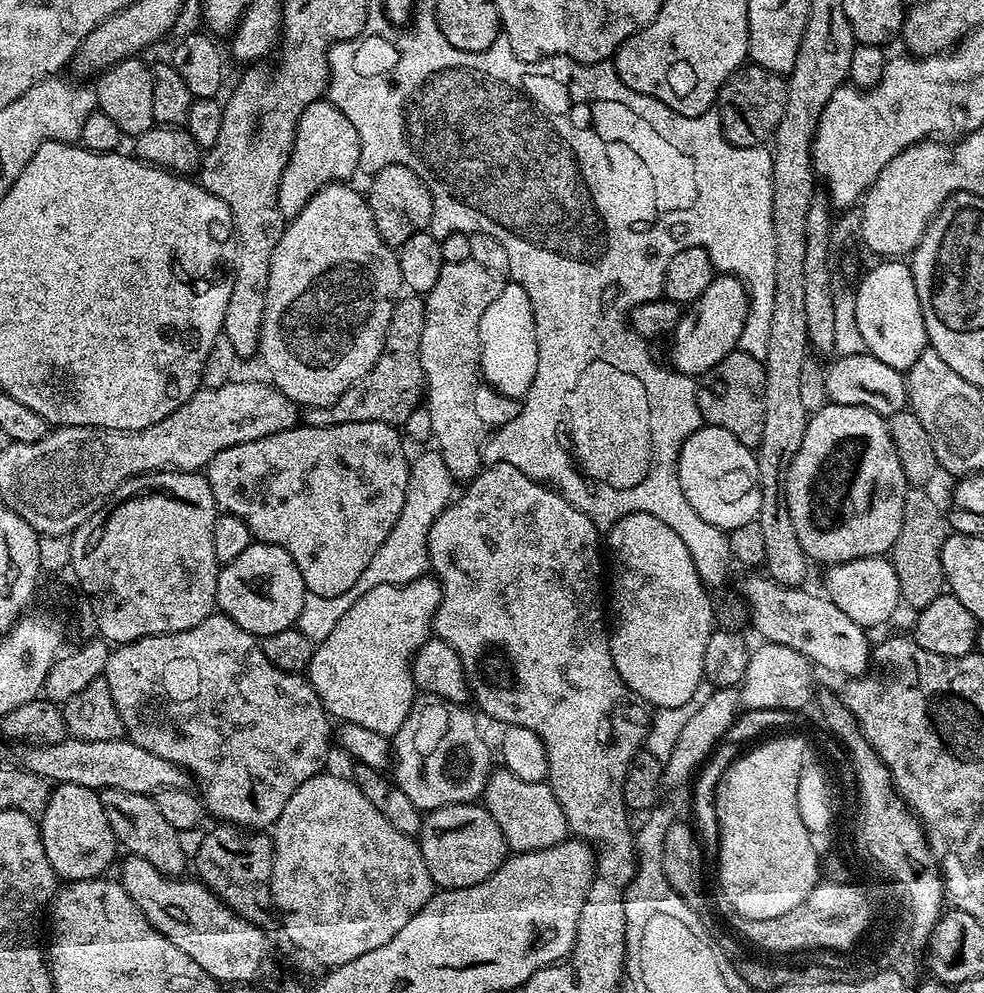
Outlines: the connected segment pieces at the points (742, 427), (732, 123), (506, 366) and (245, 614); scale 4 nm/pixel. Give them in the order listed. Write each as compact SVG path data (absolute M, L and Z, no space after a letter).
M742 351L731 352L703 376L699 377L696 388L695 411L699 412L705 425L722 430L730 430L742 446L753 450L762 442L764 425L764 395L766 394L766 374L764 362Z
M751 62L739 68L720 88L715 107L720 114L724 137L739 148L755 148L769 143L776 135L778 122L786 110L787 79L779 72L771 72Z
M515 281L505 283L479 322L480 373L489 387L509 400L525 396L537 372L537 334L529 295Z
M253 542L246 550L242 550L242 554L238 554L238 558L234 558L234 562L221 567L216 587L216 608L238 622L238 626L242 626L242 630L246 630L251 636L263 638L295 625L305 593L302 574L298 566L294 566L294 558L290 558L290 554L282 550L282 546Z

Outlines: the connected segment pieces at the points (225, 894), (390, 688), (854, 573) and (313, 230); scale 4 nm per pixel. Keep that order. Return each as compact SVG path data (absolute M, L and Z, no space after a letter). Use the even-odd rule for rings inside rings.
M223 822L215 825L200 840L200 845L194 852L195 875L201 884L207 886L217 898L230 910L234 910L248 924L268 926L274 920L274 905L272 903L272 838L271 835L261 834L259 831L241 830L234 824Z
M425 574L408 584L375 586L354 602L334 630L330 630L330 634L315 645L306 669L306 679L318 694L329 717L336 719L337 716L337 721L366 726L366 730L374 730L389 738L396 735L418 695L412 677L412 657L430 638L432 619L439 601L440 583L435 576Z
M867 556L862 559L852 559L846 563L829 565L824 578L825 595L844 614L853 618L854 622L865 628L878 626L888 621L900 606L900 587L897 571L894 570L891 559L884 556Z
M341 182L338 184L328 184L318 194L314 194L314 198L310 198L310 202L306 202L306 206L296 215L293 220L287 221L285 230L280 236L278 246L274 246L274 254L270 258L270 282L268 283L268 293L266 294L266 310L264 311L264 321L262 322L262 330L260 331L260 346L258 349L259 359L264 359L264 368L268 371L267 379L270 381L272 387L277 388L282 394L286 394L286 398L290 398L301 409L307 410L309 408L329 408L333 402L342 394L346 394L346 390L350 390L350 386L354 386L354 382L362 379L367 372L372 369L374 362L378 362L378 354L382 354L382 346L386 342L386 330L390 326L390 314L394 310L396 301L402 292L402 281L400 279L400 257L397 249L384 241L382 234L378 234L378 226L374 226L374 214L370 210L368 201L363 191L355 192L352 189L353 185L348 182Z

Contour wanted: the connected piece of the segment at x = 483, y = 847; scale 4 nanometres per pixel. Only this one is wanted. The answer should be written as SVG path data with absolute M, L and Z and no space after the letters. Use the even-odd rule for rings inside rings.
M480 802L451 804L427 813L420 821L418 843L422 862L426 862L432 883L440 890L474 886L490 878L510 852L494 818Z

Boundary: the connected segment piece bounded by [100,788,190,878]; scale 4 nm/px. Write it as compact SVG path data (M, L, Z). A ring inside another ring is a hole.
M106 788L100 792L102 810L106 810L106 819L110 822L110 830L114 830L117 845L128 847L127 851L138 858L146 858L154 870L164 876L180 878L185 875L184 867L189 867L190 856L184 853L181 833L166 822L165 816L158 811L155 799L151 795L130 794L130 790Z

